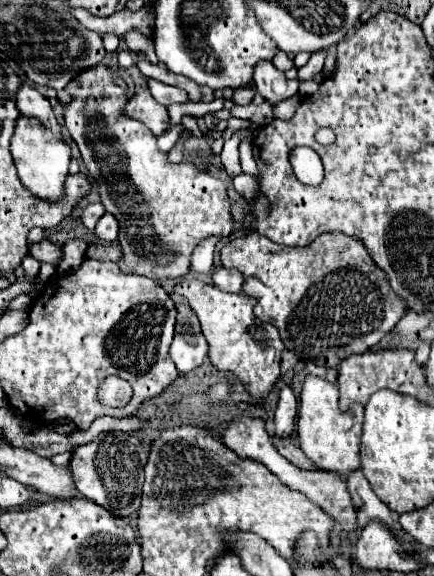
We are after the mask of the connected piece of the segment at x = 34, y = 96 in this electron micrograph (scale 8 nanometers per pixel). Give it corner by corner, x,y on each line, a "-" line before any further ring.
23,84
19,88
19,92
17,92
17,108
19,108
21,114
25,114
29,118
37,118
43,124
45,130
55,134
55,138
61,138
61,126
59,126
57,118
53,116
51,104
37,90
33,90
31,86

